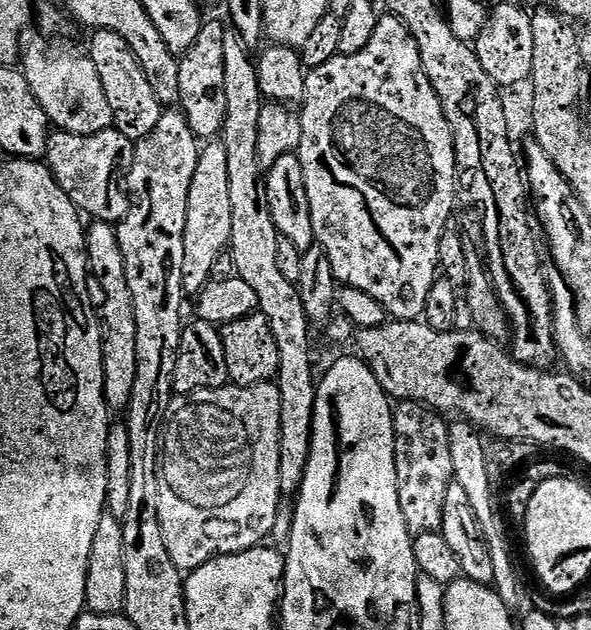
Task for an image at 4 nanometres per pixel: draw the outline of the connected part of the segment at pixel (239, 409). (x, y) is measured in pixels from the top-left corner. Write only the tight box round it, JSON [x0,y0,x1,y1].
[158,381,284,573]

